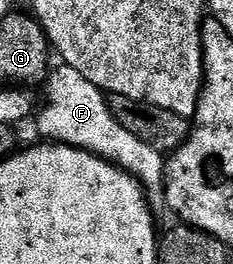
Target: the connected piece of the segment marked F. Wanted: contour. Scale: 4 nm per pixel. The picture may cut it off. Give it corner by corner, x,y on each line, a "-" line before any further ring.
65,63
49,70
48,86
50,91
46,97
46,107
37,114
39,138
50,143
60,145
71,145
77,149
83,149
89,153
94,153
97,157
102,157
114,165
119,165
123,171
133,175
138,184
142,186
146,199
150,203
150,211
155,215
165,214
166,208
166,163
167,158
153,147
148,147
148,143
143,143
141,139
136,139
136,135
130,134
120,123
116,121
116,115
112,115
107,94
102,92
96,83
88,83
80,71
76,71
72,66

